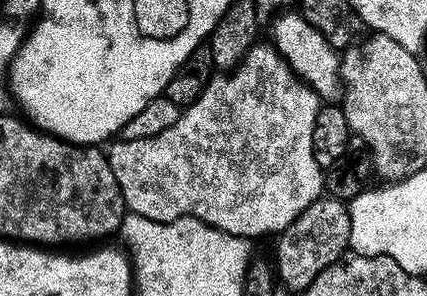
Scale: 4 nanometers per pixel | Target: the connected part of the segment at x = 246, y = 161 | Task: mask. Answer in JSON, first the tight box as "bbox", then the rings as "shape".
{"bbox":[107,42,325,240],"shape":[[[257,42],[245,54],[242,62],[235,69],[228,72],[219,72],[211,76],[201,91],[200,97],[192,105],[183,108],[182,115],[171,128],[164,129],[164,133],[156,137],[118,139],[109,144],[107,159],[112,166],[112,173],[120,185],[121,195],[125,199],[126,208],[131,214],[146,217],[149,220],[167,223],[168,221],[183,218],[194,218],[204,221],[222,232],[232,233],[244,239],[253,240],[264,235],[278,235],[288,228],[298,216],[315,200],[321,198],[325,192],[325,172],[315,161],[313,153],[312,133],[321,109],[322,101],[306,83],[295,74],[283,61],[282,55],[273,47],[273,44]]]}

